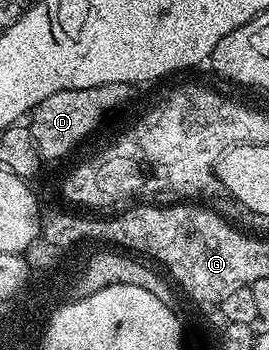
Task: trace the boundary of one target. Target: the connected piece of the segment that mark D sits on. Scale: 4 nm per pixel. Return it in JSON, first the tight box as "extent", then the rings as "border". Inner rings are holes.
{"extent":[28,83,131,163],"border":[[[127,83],[100,84],[96,88],[76,88],[56,92],[56,96],[48,96],[29,115],[28,125],[34,137],[34,147],[47,163],[70,154],[102,121],[130,94],[131,87]]]}

